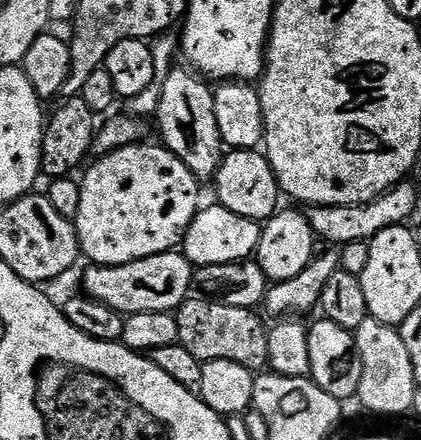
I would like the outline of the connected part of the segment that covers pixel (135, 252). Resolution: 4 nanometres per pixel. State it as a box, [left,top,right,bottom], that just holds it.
[75,142,202,265]

